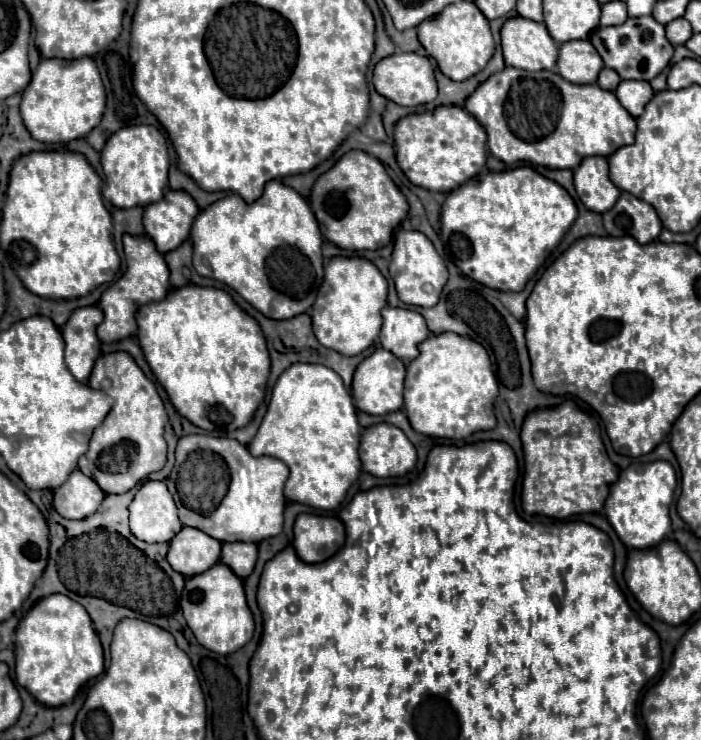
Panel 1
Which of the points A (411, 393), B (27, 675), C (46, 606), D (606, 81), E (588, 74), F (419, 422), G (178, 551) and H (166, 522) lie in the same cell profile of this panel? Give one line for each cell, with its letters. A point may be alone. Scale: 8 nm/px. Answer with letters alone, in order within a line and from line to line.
A F
B C
D
E
G
H

